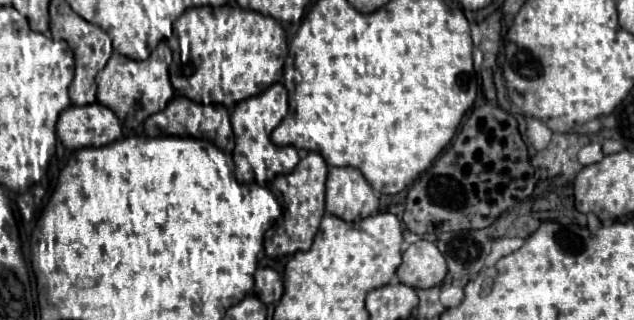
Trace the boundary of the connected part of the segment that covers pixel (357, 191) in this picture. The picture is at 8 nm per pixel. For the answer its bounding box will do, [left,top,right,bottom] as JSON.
[325,167,379,221]

